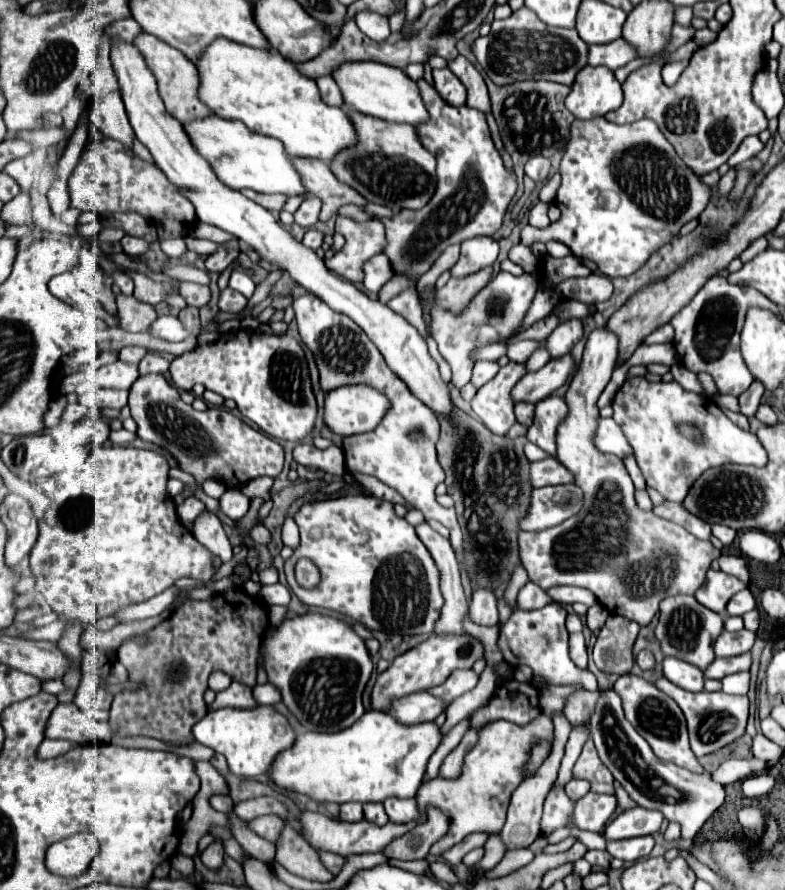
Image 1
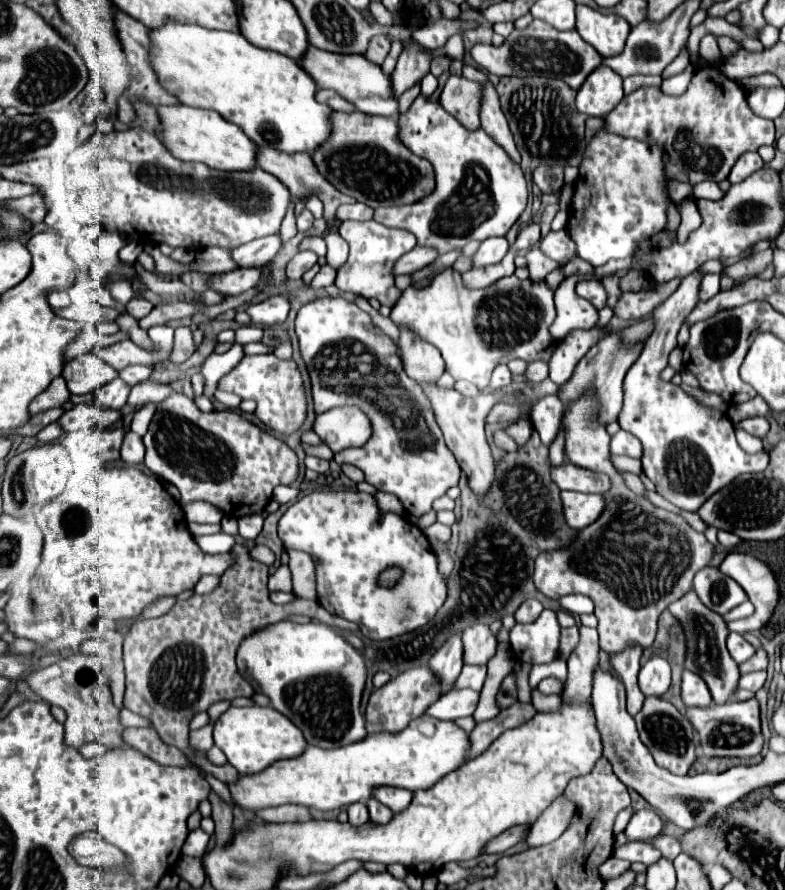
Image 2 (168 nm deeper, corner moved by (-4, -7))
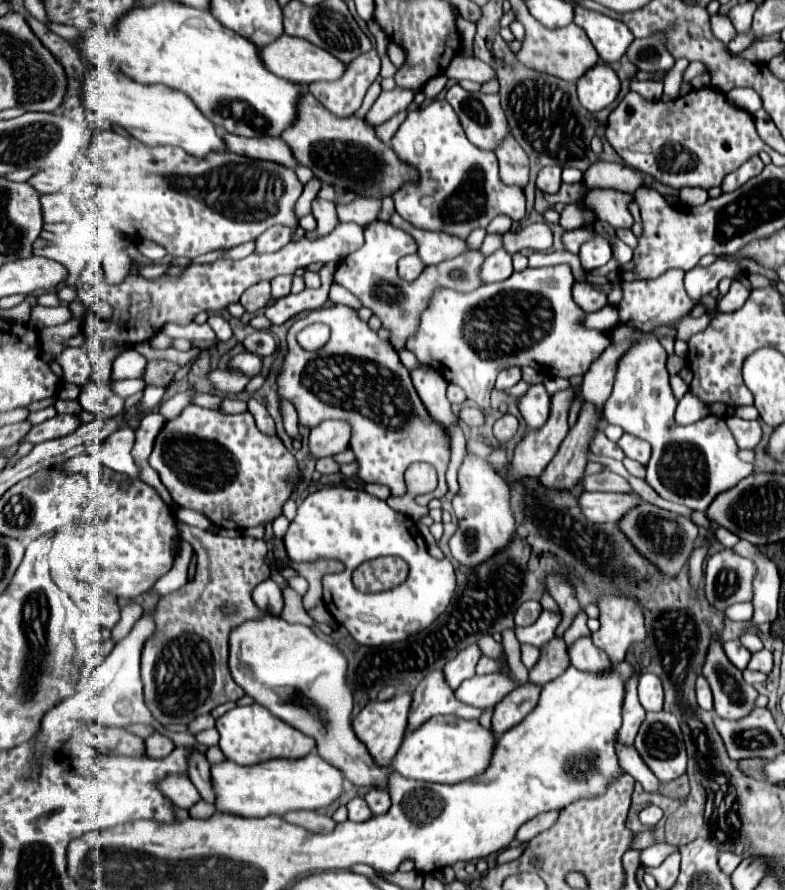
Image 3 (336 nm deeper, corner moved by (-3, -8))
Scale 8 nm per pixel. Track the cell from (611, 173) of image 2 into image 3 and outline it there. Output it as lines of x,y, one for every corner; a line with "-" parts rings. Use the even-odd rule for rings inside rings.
599,234
593,240
589,240
587,244
581,246
579,250
579,260
585,272
591,272
603,264
607,264
611,258
611,246
609,242

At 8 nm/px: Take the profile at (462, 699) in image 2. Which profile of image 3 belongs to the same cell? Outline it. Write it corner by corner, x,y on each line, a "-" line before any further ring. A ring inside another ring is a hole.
485,674
485,676
473,676
461,684
461,688
455,692
455,696
471,706
477,708
493,708
497,702
505,698
511,690
515,690
519,682
513,676
501,676
501,674

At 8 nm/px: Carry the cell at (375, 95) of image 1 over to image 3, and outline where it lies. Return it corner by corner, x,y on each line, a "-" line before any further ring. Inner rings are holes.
281,34
273,42
269,42
267,46
261,46
259,52
263,54
263,62
267,62
267,68
273,74
277,74
289,82
301,84
301,86
307,86
317,80
337,80
345,70
345,64
339,62
335,56
331,56
327,50
321,50
319,46
315,46
307,40
293,38
287,34

